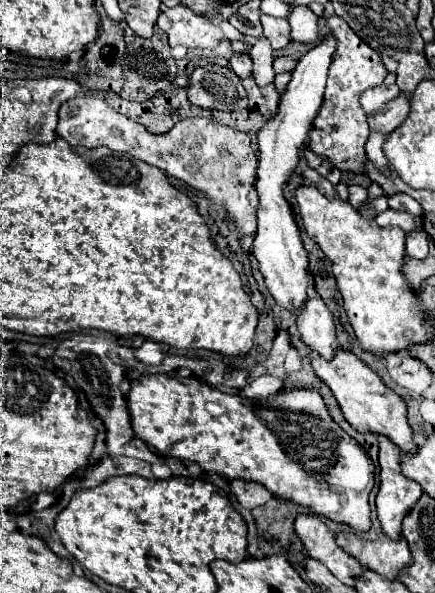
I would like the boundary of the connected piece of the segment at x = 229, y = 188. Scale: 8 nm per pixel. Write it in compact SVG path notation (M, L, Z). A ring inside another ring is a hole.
M79 95L59 107L57 135L71 145L105 145L113 151L131 153L137 159L155 165L163 173L185 181L193 189L205 193L209 199L223 203L229 219L235 223L237 231L243 237L255 235L257 231L257 207L253 201L257 155L251 149L251 137L239 129L227 127L207 117L187 117L177 121L171 131L163 135L153 135L145 131L143 125L111 109L103 99Z

